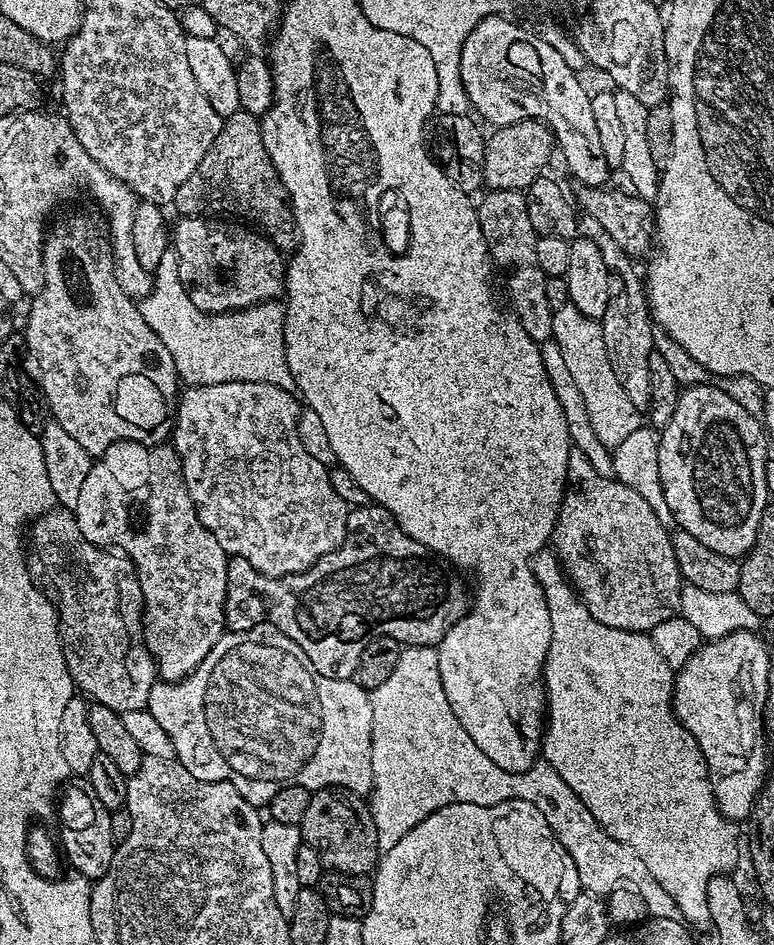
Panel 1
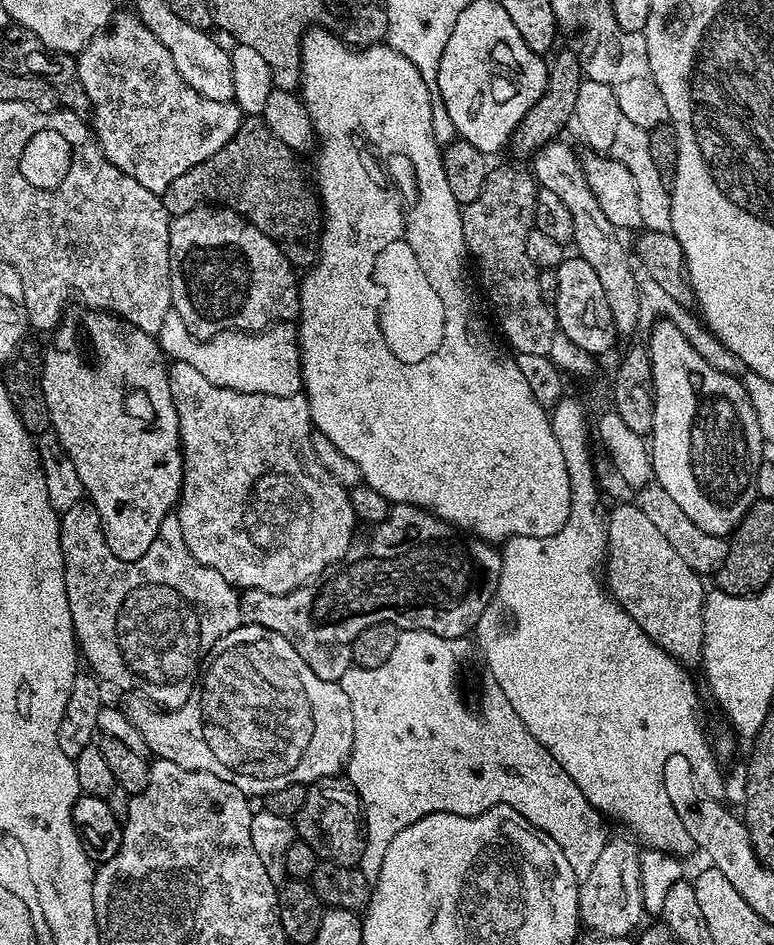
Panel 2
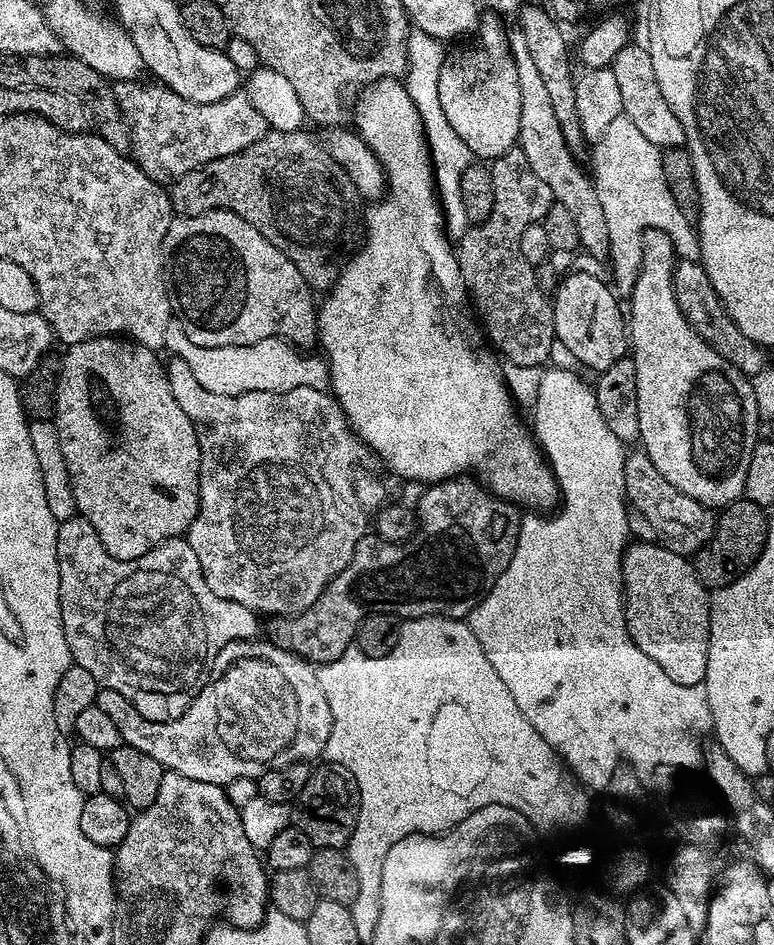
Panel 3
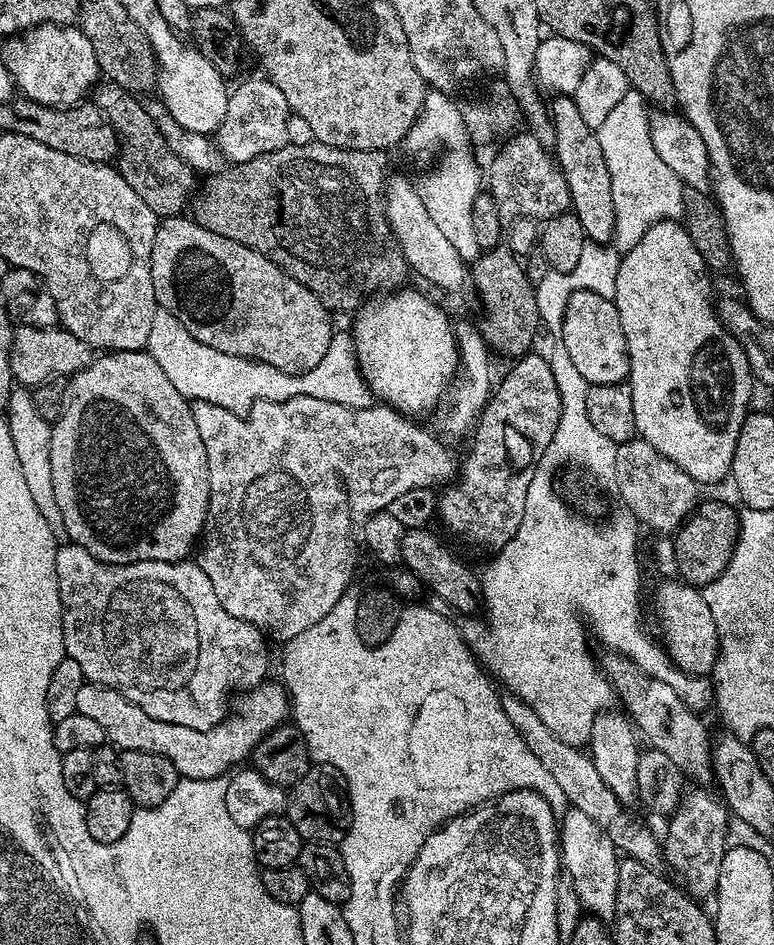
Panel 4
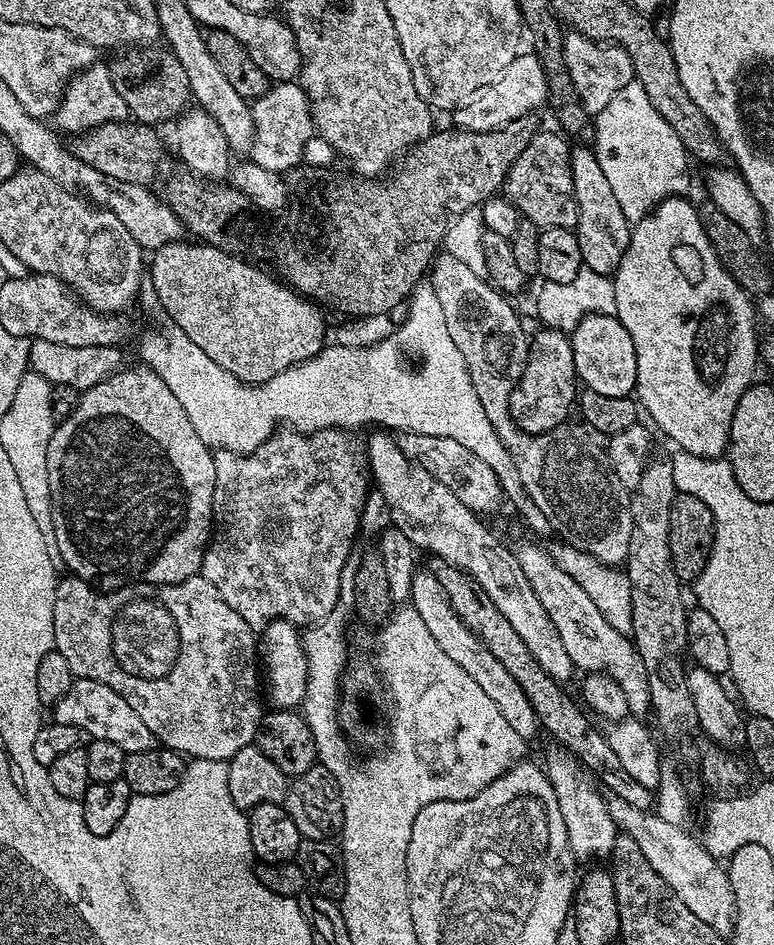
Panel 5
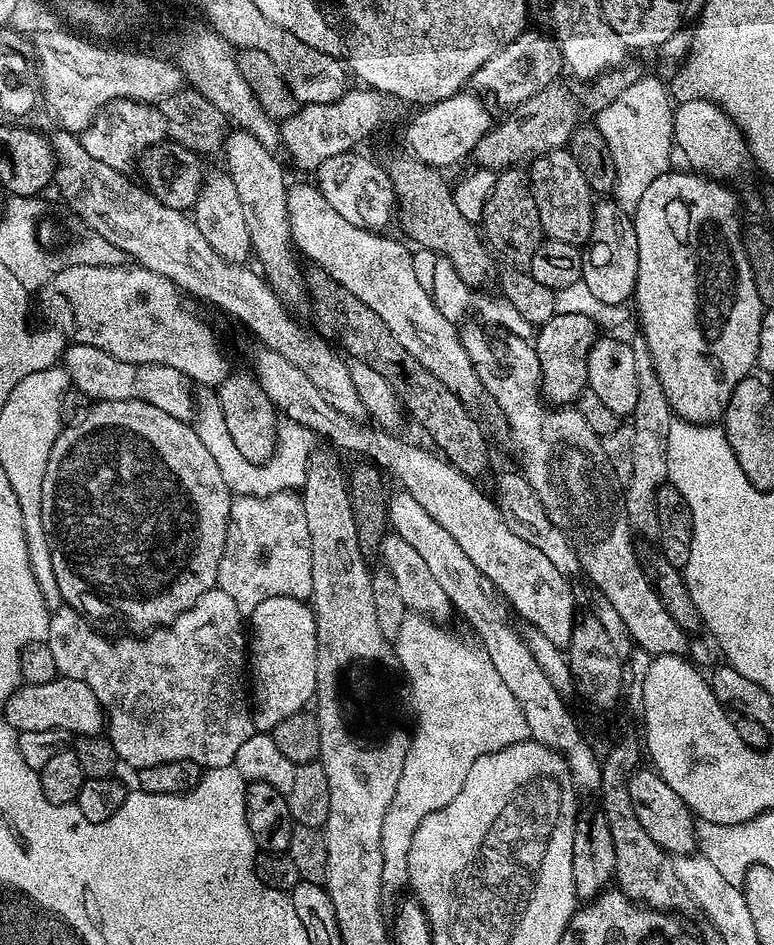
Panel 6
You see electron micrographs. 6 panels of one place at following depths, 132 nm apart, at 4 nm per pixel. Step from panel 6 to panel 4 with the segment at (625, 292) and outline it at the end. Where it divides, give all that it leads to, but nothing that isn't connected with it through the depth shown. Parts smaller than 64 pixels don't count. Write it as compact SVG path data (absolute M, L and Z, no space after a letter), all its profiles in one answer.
M556 94L551 100L550 115L554 126L551 147L570 190L571 211L575 212L578 222L582 222L582 230L589 241L611 245L614 234L614 190L610 190L610 170L606 166L606 154L602 154L602 142L598 142L596 129L586 126L582 114L578 114L578 106L571 95Z

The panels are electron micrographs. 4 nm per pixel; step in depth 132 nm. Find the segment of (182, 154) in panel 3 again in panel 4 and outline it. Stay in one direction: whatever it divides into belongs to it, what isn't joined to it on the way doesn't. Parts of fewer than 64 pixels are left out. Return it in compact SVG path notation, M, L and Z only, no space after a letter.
M244 80L237 88L231 89L226 118L222 118L214 133L214 143L225 161L232 164L250 162L250 158L258 158L262 154L283 148L288 143L286 122L289 115L286 94L282 94L282 90L278 90L272 80Z

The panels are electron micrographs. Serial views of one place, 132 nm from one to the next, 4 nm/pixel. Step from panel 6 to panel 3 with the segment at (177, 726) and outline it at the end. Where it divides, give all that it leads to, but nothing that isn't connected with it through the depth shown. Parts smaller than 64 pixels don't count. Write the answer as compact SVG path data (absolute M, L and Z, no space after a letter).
M77 514L71 516L68 520L62 520L58 523L58 570L60 571L60 609L62 610L62 626L64 627L64 633L66 634L66 642L70 646L70 654L73 661L78 666L82 666L86 670L90 670L90 674L97 680L100 688L109 688L110 690L118 690L118 694L126 696L129 702L136 707L138 714L142 714L142 718L147 720L153 720L154 722L166 723L167 720L178 718L187 708L191 702L197 696L197 689L202 684L201 678L205 675L206 669L221 655L225 648L229 647L235 640L251 640L257 634L256 631L261 631L262 624L258 619L257 613L250 611L246 606L238 606L238 602L230 602L226 598L218 598L218 594L214 594L214 590L210 590L210 586L206 586L206 578L204 577L204 571L202 566L198 566L198 554L194 554L194 550L190 550L187 539L177 538L175 540L164 540L156 548L152 548L146 553L148 557L148 584L144 584L144 576L140 576L140 572L136 572L136 568L128 568L128 561L124 560L124 568L120 568L120 560L116 563L116 568L108 568L108 576L104 576L104 554L107 550L102 546L102 542L96 539L96 531L94 526L90 526L90 522L86 522L83 516Z

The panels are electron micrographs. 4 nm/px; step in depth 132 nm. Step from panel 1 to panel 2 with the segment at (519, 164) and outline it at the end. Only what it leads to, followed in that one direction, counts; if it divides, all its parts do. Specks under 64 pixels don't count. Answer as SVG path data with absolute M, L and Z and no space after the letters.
M575 51L558 52L551 57L553 60L550 60L548 89L544 91L544 96L538 98L538 102L534 102L530 110L526 110L524 117L516 121L516 129L512 132L510 141L510 149L512 148L516 156L535 157L546 145L559 141L560 131L567 124L573 123L574 102L578 102L578 86L586 79L584 67L580 64L579 55Z

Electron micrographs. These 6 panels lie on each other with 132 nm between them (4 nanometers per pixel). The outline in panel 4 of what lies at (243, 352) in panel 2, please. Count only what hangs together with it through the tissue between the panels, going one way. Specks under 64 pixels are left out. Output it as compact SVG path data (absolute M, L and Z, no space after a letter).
M157 307L154 322L150 325L146 350L154 362L162 366L174 390L178 390L185 400L214 402L214 406L222 406L231 412L247 414L260 400L285 400L295 396L322 398L326 402L338 402L351 408L370 408L374 403L368 383L360 373L356 347L347 331L337 331L333 335L330 350L326 350L326 358L322 358L314 370L301 376L291 376L269 364L234 354L222 354L222 350L214 350L214 346L198 342L198 338L194 338L190 330L186 330L186 326L174 318L174 314Z

